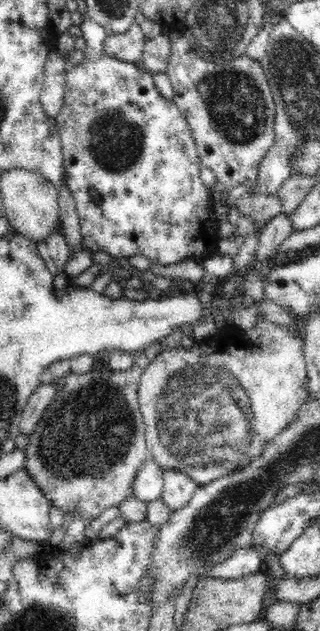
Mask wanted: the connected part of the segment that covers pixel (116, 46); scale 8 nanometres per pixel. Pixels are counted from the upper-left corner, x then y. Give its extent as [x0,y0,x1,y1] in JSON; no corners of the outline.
[103,23,144,63]

